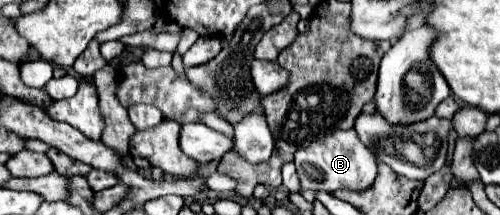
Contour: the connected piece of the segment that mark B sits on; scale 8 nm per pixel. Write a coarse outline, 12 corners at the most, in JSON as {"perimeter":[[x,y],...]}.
{"perimeter":[[337,130],[295,152],[303,190],[365,190],[375,154]]}

